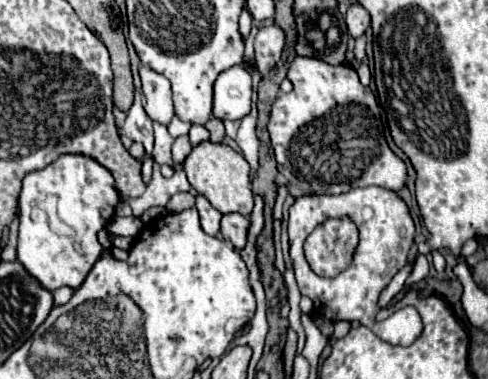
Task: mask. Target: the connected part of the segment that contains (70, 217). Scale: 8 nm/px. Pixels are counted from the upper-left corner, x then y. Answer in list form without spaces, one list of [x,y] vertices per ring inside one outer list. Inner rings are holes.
[[[66,153],[48,167],[28,173],[22,181],[22,193],[18,199],[18,261],[50,291],[64,285],[76,289],[100,259],[102,245],[96,241],[96,235],[106,223],[110,223],[120,201],[122,195],[114,187],[112,173],[88,155]],[[36,235],[50,237],[40,237],[36,241]]]

